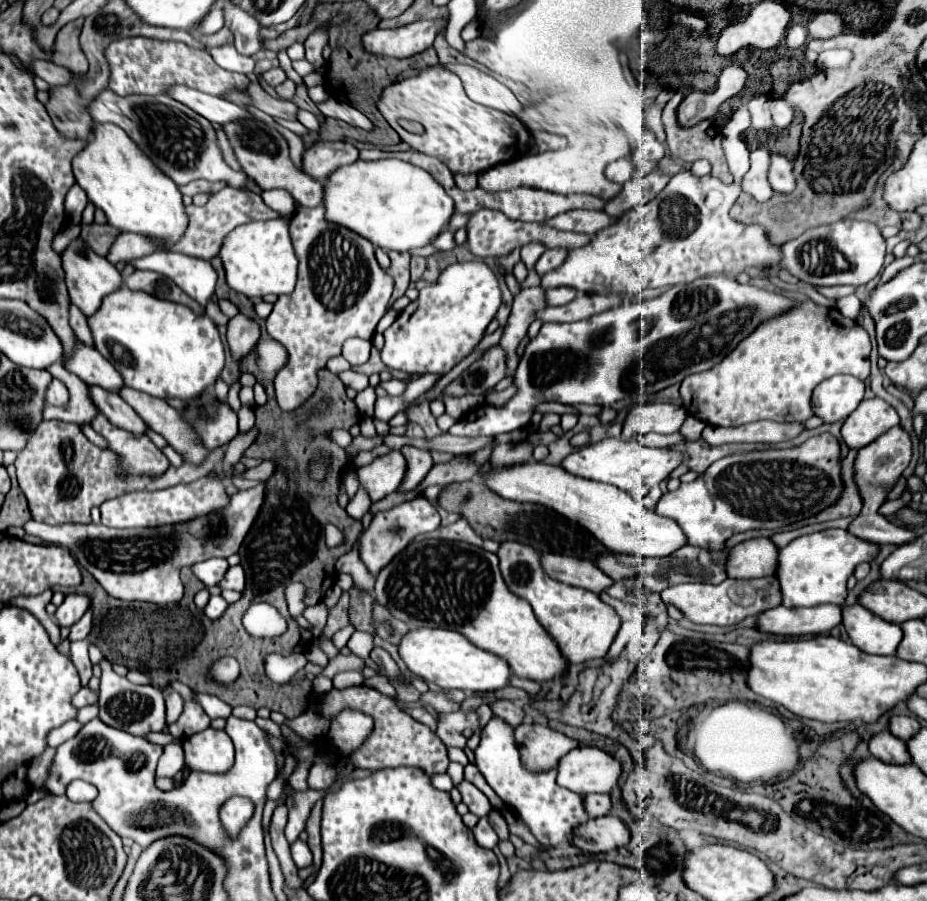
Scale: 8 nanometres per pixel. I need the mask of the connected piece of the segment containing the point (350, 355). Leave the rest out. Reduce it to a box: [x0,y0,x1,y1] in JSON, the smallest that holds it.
[343,338,371,366]

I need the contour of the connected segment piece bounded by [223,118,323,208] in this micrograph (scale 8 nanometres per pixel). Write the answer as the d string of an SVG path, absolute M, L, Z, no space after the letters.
M241 118L237 122L223 124L223 130L231 142L231 148L235 152L235 158L241 166L241 172L245 172L249 178L253 178L261 190L281 188L287 190L301 206L315 208L323 204L323 184L313 180L311 176L305 176L303 170L297 170L289 158L287 140L265 122L257 122L255 118Z

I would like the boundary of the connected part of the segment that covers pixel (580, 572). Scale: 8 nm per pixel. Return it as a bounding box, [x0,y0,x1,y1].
[541,552,613,594]

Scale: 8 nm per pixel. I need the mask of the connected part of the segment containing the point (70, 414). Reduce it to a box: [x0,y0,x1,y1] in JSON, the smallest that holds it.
[45,374,97,424]

